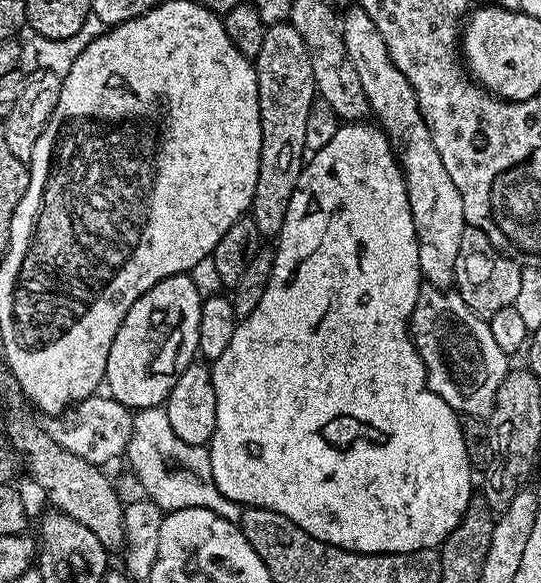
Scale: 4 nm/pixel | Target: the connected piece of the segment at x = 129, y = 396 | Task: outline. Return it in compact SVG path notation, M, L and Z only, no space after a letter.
M190 274L171 275L153 285L125 313L125 321L109 345L105 387L110 398L132 409L166 404L177 377L193 362L199 350L199 322L203 299Z

